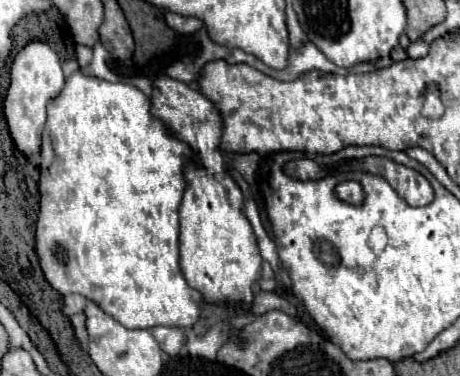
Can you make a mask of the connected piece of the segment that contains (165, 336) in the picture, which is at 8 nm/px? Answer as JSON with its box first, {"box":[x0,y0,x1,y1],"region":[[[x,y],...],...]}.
{"box":[151,327,187,355],"region":[[[153,327],[151,333],[157,339],[157,343],[161,345],[161,349],[169,355],[177,355],[179,349],[187,341],[183,329],[179,329],[179,327]]]}

